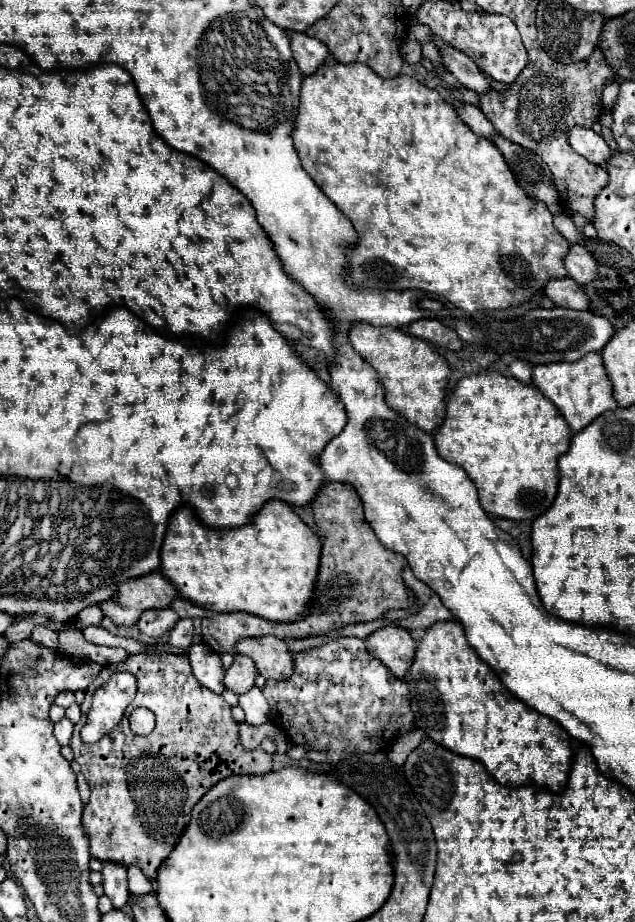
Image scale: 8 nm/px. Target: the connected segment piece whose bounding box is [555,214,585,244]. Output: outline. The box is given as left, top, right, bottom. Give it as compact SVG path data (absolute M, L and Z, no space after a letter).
M567 214L555 216L555 228L557 228L557 232L561 232L571 244L583 244L583 242L585 242L583 236L581 236L581 232L575 228L571 216L567 216Z

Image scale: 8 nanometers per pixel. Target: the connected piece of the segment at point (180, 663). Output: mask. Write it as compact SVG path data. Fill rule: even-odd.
M151 652L133 654L121 664L105 666L89 684L85 696L87 698L81 704L81 720L75 724L69 746L91 786L91 800L85 804L83 824L91 840L91 856L101 862L123 866L135 864L149 880L155 880L161 862L171 854L189 824L193 806L207 790L233 772L271 772L271 756L263 752L263 748L243 748L239 740L239 724L231 716L231 706L195 680L187 656ZM117 670L127 670L137 678L137 696L111 734L95 744L83 744L79 740L79 730L87 720L91 694ZM135 706L145 706L157 718L155 730L147 736L137 736L129 728L129 716Z

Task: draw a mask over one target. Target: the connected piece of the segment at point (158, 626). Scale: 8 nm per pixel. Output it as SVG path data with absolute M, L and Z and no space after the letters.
M171 608L147 610L147 614L143 614L143 618L139 618L137 626L145 636L161 638L163 634L167 634L177 624L177 620L179 620L179 616Z

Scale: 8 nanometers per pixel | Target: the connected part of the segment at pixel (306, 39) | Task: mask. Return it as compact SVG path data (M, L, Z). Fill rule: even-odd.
M291 34L291 50L297 66L305 76L317 72L317 68L329 60L327 46L307 34Z

